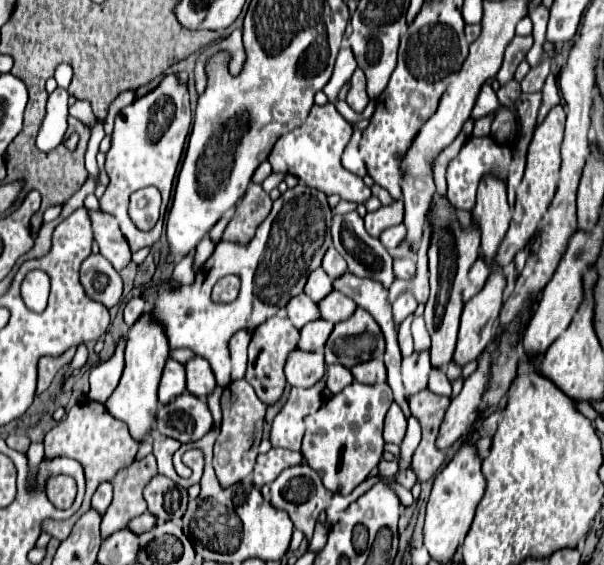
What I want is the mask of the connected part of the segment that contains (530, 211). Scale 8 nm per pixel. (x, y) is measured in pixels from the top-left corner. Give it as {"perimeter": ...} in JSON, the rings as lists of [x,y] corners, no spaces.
{"perimeter":[[[555,105],[547,117],[543,119],[541,125],[537,125],[535,135],[531,139],[529,151],[527,151],[527,167],[525,167],[525,175],[523,181],[517,189],[517,199],[515,199],[515,207],[513,207],[513,217],[511,217],[511,225],[507,229],[505,239],[499,245],[499,251],[495,255],[495,265],[499,263],[499,267],[507,267],[511,265],[511,259],[515,257],[517,251],[523,249],[523,243],[527,243],[527,239],[531,239],[537,231],[537,225],[541,221],[541,217],[545,215],[553,195],[555,195],[555,183],[559,179],[559,143],[563,141],[563,119],[565,119],[565,111],[561,105]]]}

